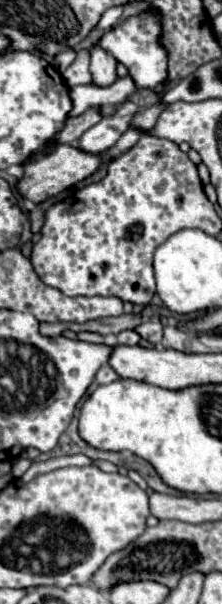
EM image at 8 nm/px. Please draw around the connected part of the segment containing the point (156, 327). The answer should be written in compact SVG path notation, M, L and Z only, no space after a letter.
M149 319L149 321L141 323L141 325L137 325L137 327L135 327L135 333L139 333L141 339L145 339L145 341L149 341L149 343L155 345L155 343L159 343L161 337L163 337L163 325L161 325L161 321L157 321L157 319Z

